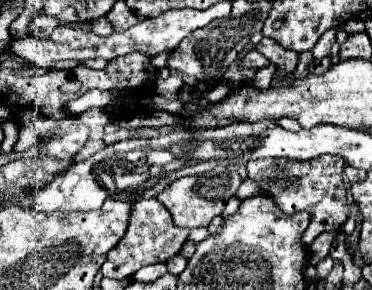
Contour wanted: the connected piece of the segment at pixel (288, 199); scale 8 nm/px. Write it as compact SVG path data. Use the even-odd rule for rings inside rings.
M323 155L317 159L311 159L309 163L305 161L295 161L295 159L257 159L257 161L249 161L247 163L247 173L251 179L255 179L259 183L259 193L265 195L273 195L275 203L285 211L285 213L295 213L299 209L305 209L313 215L309 229L303 235L303 243L311 245L313 239L317 235L321 235L323 231L329 231L333 227L341 227L347 221L347 203L345 203L345 183L343 183L343 167L345 161L337 159L333 155Z

